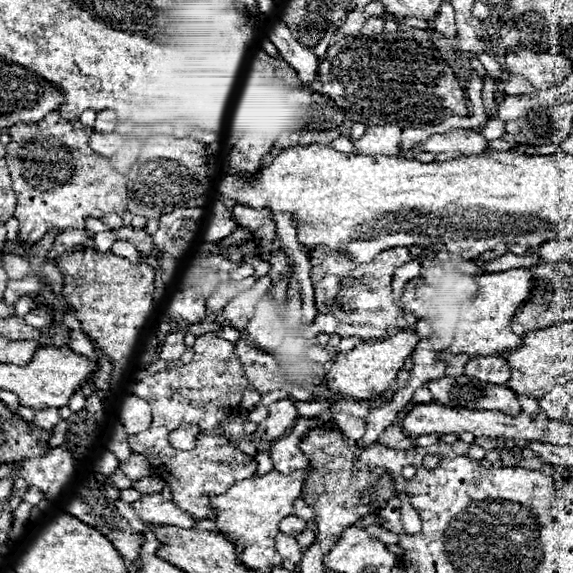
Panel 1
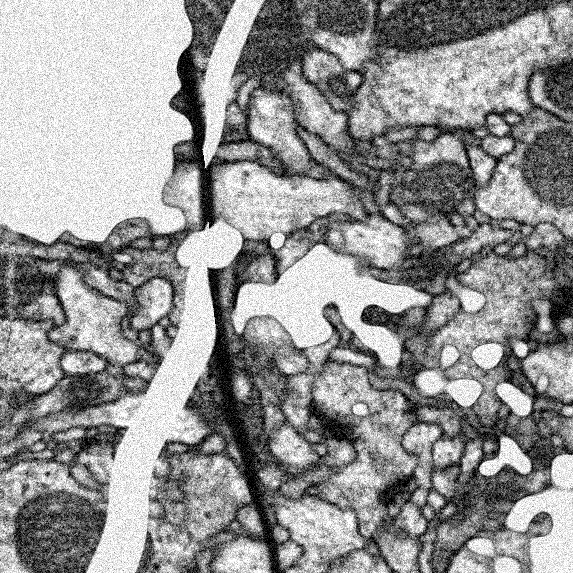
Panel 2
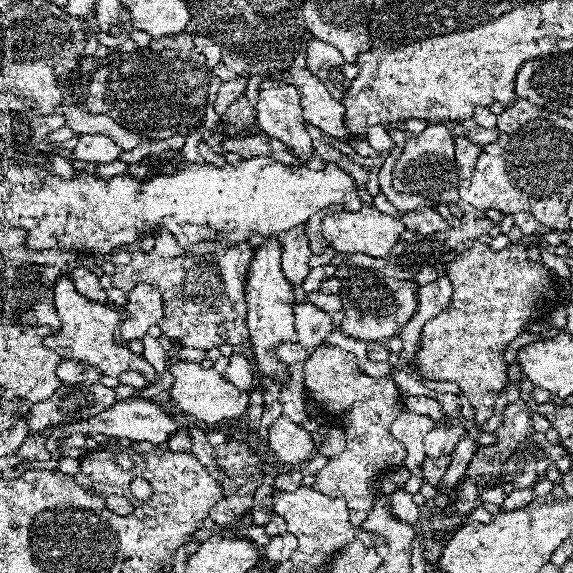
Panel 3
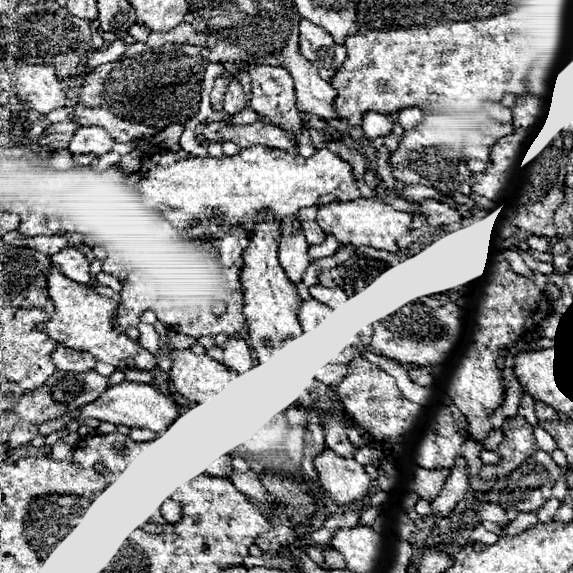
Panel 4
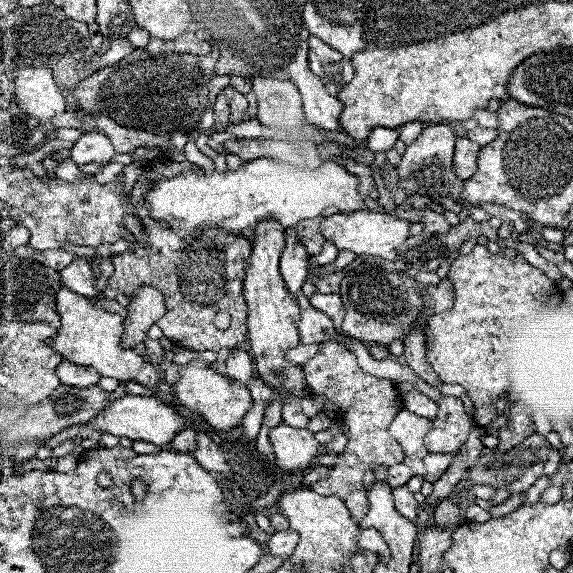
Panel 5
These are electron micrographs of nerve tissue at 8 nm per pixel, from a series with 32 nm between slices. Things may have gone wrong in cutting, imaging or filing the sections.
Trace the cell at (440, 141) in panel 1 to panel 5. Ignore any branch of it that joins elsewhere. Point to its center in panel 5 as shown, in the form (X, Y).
(97, 147)

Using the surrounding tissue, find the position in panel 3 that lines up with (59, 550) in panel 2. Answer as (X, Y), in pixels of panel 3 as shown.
(69, 560)

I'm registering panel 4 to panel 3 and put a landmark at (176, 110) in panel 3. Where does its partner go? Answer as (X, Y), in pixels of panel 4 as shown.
(174, 101)

